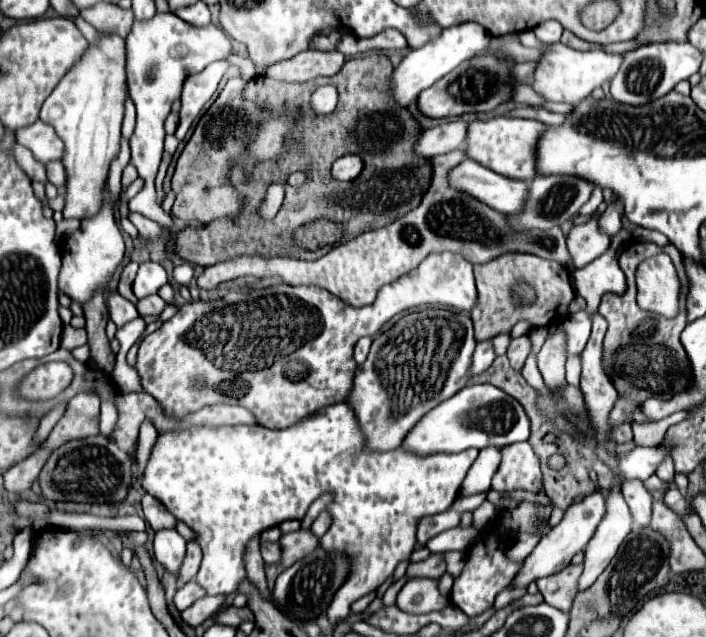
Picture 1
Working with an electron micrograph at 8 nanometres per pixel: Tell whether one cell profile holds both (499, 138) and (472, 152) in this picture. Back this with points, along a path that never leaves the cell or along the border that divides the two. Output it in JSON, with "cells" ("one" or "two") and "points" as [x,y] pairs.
{"cells":"one","points":[[486,144]]}

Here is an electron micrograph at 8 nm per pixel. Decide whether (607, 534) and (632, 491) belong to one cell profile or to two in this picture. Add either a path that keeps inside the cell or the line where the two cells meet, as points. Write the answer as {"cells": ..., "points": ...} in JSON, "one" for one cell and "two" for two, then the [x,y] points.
{"cells":"two","points":[[624,481],[624,483],[622,483],[622,495],[624,501],[627,503],[628,509],[630,510],[633,521],[633,528]]}

